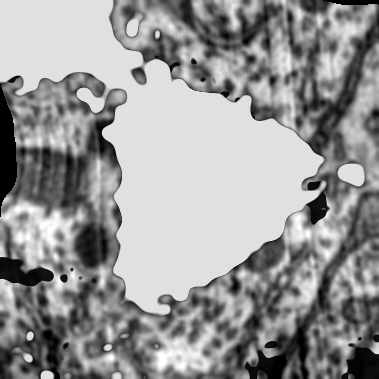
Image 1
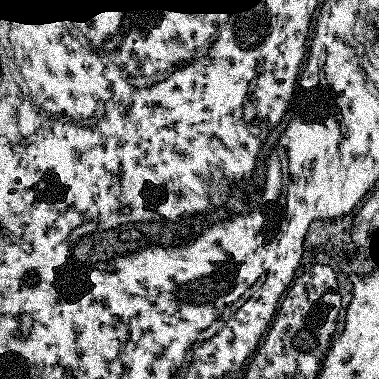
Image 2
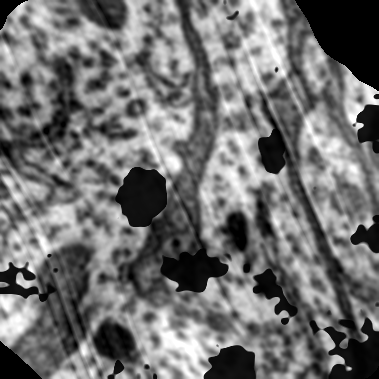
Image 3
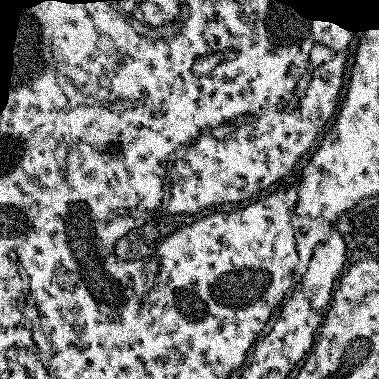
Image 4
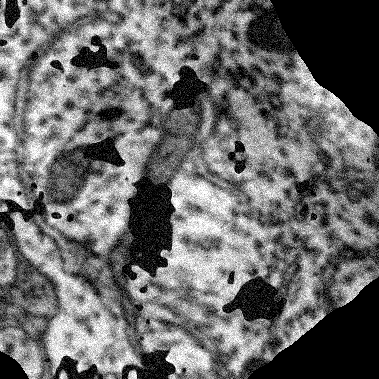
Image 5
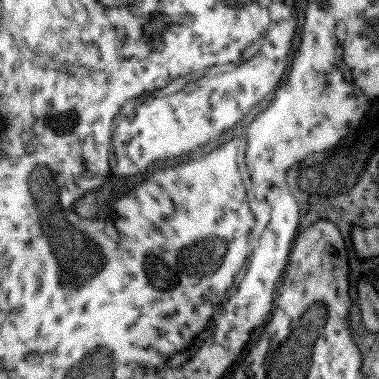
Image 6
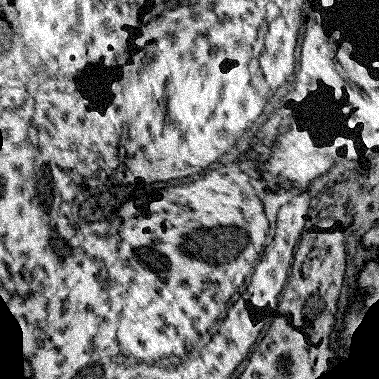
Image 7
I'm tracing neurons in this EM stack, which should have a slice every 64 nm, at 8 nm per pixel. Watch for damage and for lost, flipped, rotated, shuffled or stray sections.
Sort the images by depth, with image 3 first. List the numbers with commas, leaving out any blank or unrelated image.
3, 1, 2, 5, 7, 4, 6

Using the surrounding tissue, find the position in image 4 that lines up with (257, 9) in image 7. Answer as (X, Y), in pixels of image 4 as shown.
(302, 56)

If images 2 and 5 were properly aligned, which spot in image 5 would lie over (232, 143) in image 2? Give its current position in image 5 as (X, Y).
(153, 281)

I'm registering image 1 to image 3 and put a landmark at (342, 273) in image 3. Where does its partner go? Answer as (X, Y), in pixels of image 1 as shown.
(304, 344)

